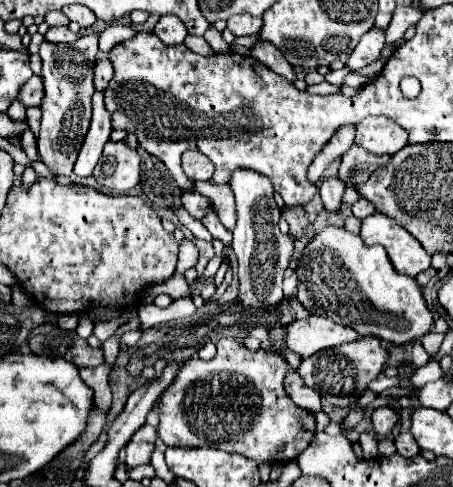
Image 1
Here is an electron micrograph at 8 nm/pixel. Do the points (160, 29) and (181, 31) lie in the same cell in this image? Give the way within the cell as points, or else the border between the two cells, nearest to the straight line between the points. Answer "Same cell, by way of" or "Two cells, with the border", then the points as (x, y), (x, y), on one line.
Same cell, by way of (171, 23)

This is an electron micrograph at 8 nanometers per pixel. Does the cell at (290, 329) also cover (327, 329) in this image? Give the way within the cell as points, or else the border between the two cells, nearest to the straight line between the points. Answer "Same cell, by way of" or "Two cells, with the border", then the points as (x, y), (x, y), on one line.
Same cell, by way of (308, 333)

